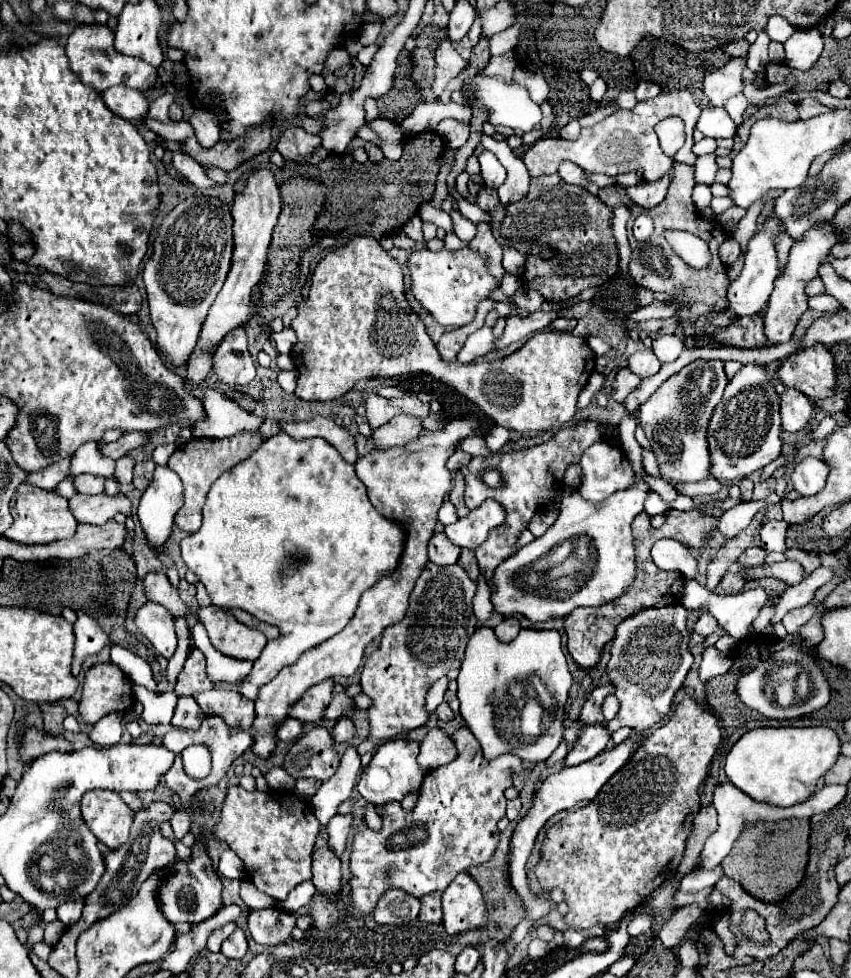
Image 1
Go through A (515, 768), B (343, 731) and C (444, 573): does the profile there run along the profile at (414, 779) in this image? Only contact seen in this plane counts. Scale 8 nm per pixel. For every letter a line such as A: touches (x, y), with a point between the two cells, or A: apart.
A: touches (422, 782)
B: apart
C: touches (387, 739)

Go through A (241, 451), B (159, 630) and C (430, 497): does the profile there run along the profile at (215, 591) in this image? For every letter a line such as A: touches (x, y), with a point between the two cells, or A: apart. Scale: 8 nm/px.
A: touches (213, 483)
B: apart
C: touches (365, 591)

